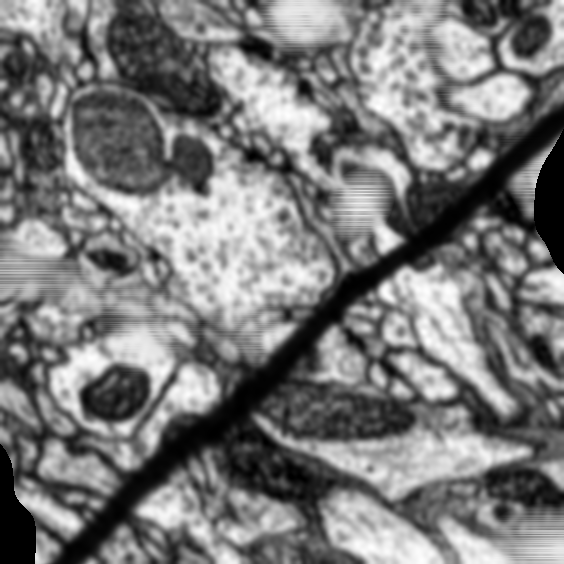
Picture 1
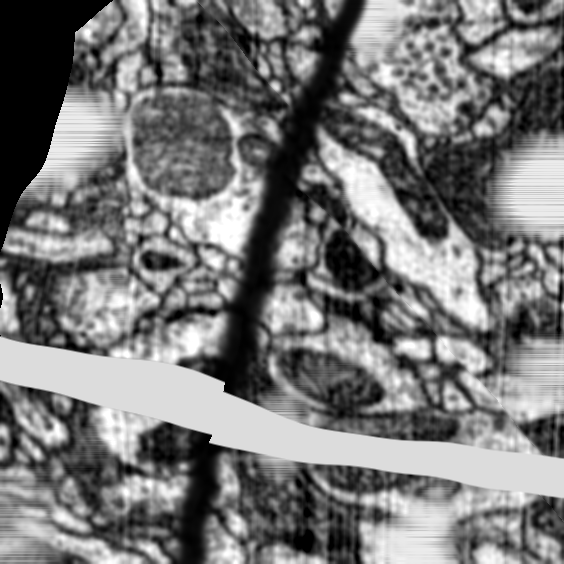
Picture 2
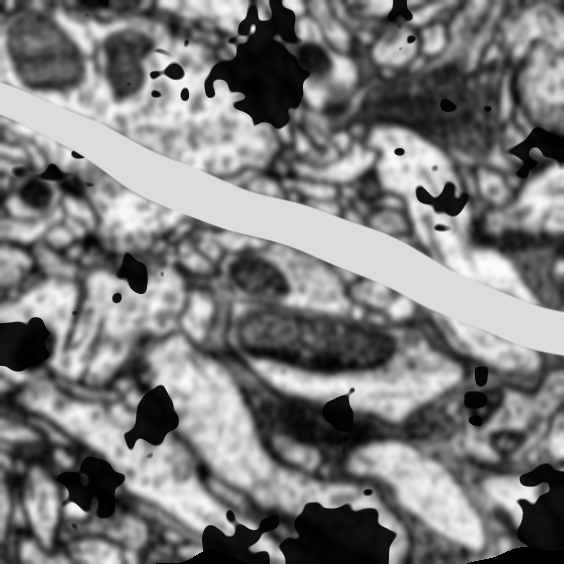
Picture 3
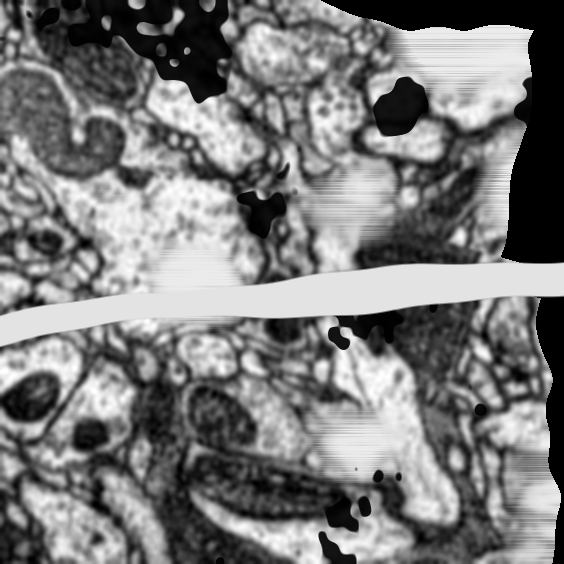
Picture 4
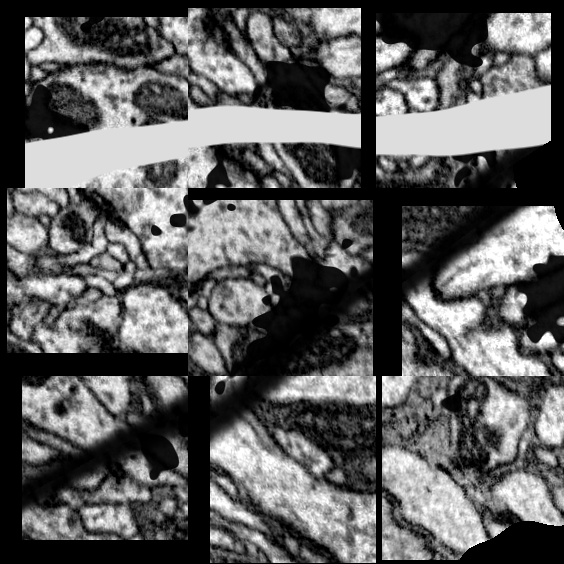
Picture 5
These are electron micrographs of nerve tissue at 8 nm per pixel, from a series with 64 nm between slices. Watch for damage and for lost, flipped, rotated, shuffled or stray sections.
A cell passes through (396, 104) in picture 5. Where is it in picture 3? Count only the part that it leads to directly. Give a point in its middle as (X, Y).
(397, 47)

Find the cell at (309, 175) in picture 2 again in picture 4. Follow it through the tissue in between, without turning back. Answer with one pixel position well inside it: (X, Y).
(294, 251)

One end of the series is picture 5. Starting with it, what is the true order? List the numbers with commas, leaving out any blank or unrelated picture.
5, 3, 4, 1, 2

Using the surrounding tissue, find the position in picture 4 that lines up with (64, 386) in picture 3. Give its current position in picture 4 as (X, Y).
(17, 452)

